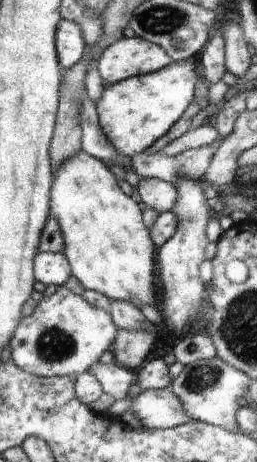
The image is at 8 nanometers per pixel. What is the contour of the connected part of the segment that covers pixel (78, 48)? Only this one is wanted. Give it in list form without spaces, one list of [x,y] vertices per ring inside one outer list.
[[[61,19],[55,36],[55,45],[62,69],[70,68],[83,58],[83,52],[85,52],[83,28],[80,28],[79,24],[74,21]]]

